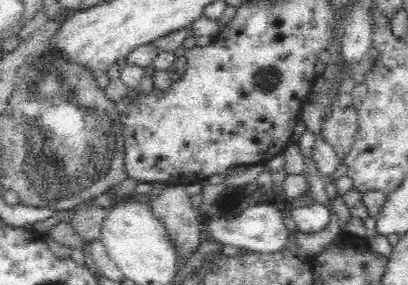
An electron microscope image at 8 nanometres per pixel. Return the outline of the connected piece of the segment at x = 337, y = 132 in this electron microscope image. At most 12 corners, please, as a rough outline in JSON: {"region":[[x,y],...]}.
{"region":[[335,106],[323,139],[339,159],[353,146],[358,109]]}

